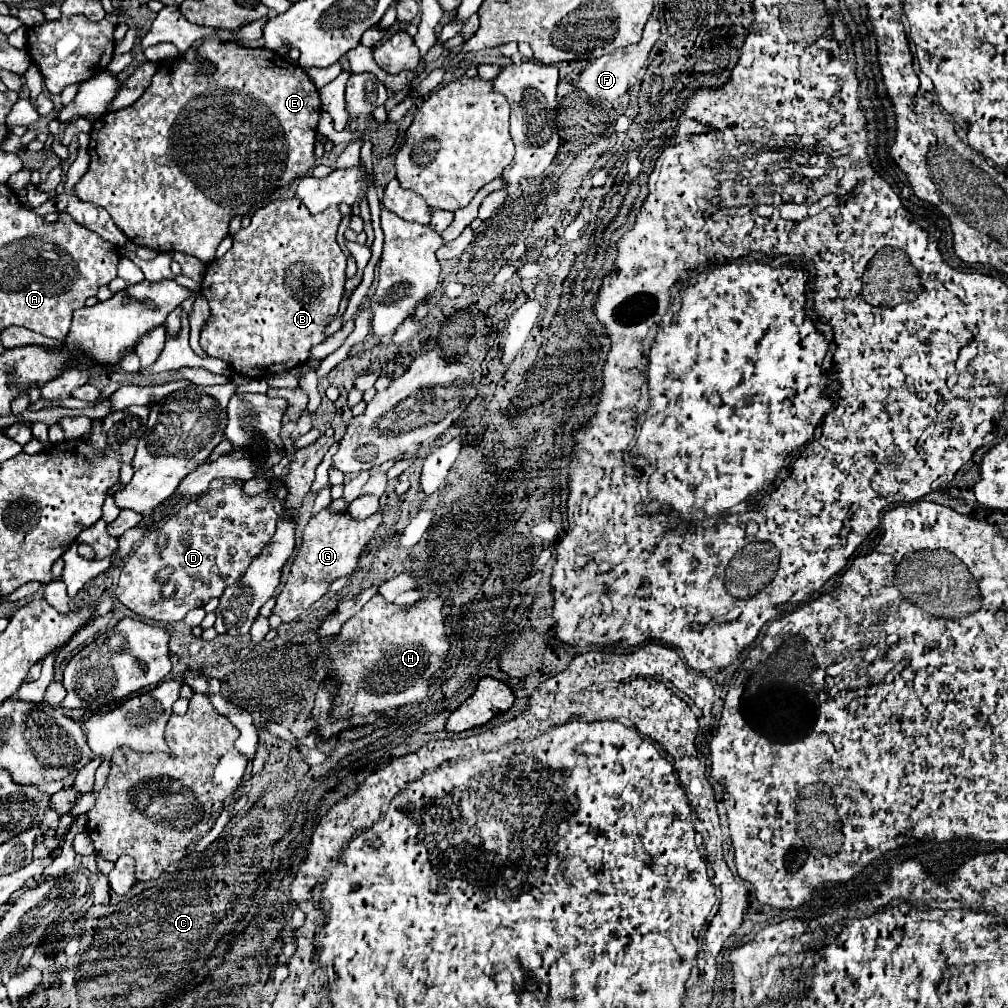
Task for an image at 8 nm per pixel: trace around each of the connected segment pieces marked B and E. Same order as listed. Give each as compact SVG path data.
M297 198L277 200L259 208L251 216L249 228L241 228L233 236L231 250L207 266L201 296L207 298L211 316L201 328L201 348L249 378L269 378L279 370L291 370L307 362L311 346L325 340L325 324L337 314L347 280L347 256L337 244L339 222L341 212L337 206L329 206L325 212L313 216Z
M207 40L197 48L199 56L205 56L211 60L217 70L213 74L201 74L195 70L193 64L187 60L175 58L173 62L163 62L169 66L161 66L159 72L153 76L151 86L143 92L143 96L133 102L127 108L113 110L107 114L101 114L95 118L93 128L91 128L91 144L89 144L89 156L91 164L87 174L75 184L75 194L79 194L79 200L91 202L95 206L101 206L109 212L109 216L115 220L115 224L123 230L123 234L137 246L147 246L157 252L185 252L201 262L209 264L215 258L215 250L221 244L221 240L227 236L229 220L233 216L245 216L249 214L257 204L261 204L265 198L275 194L279 188L287 186L295 178L301 178L309 172L309 168L315 164L315 136L317 136L317 120L321 114L321 100L315 84L309 80L305 70L301 66L289 64L283 56L279 56L273 50L267 48L245 48L237 46L235 42L213 42Z

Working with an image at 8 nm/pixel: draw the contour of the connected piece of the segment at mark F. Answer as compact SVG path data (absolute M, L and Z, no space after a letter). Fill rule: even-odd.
M649 18L639 44L617 48L611 54L605 54L605 56L589 62L589 66L579 74L579 82L577 82L581 94L585 94L585 98L591 98L591 102L595 102L595 106L613 106L619 98L627 98L631 76L637 76L637 70L641 70L647 64L649 52L651 52L653 44L657 42L657 38L659 38L659 20Z

